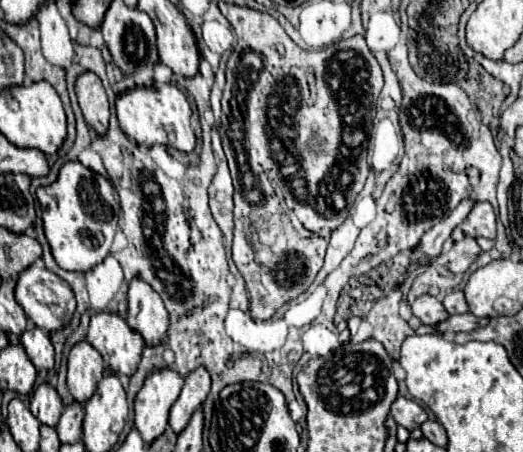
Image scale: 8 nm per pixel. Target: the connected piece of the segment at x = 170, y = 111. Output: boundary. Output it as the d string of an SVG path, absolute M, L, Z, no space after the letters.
M153 81L151 87L133 87L117 97L117 119L127 137L147 147L161 143L179 151L191 151L195 147L195 133L191 129L191 105L187 97L173 83Z

